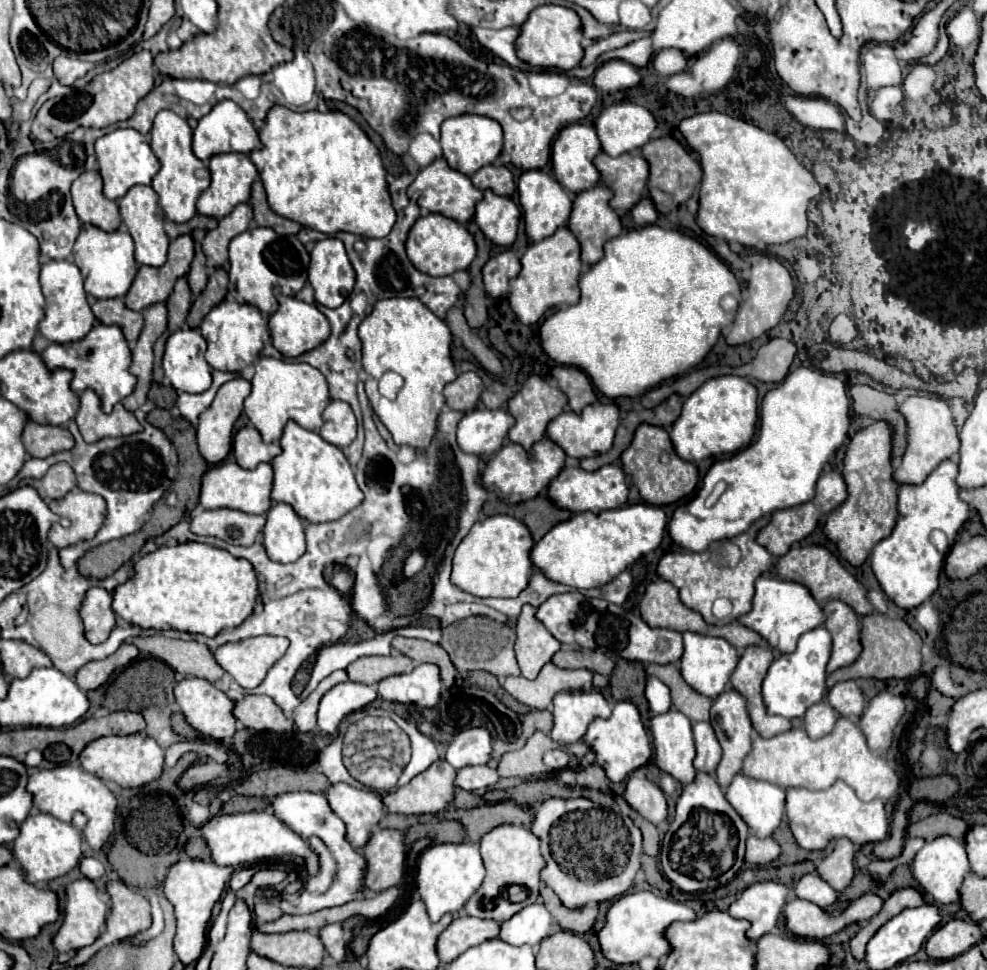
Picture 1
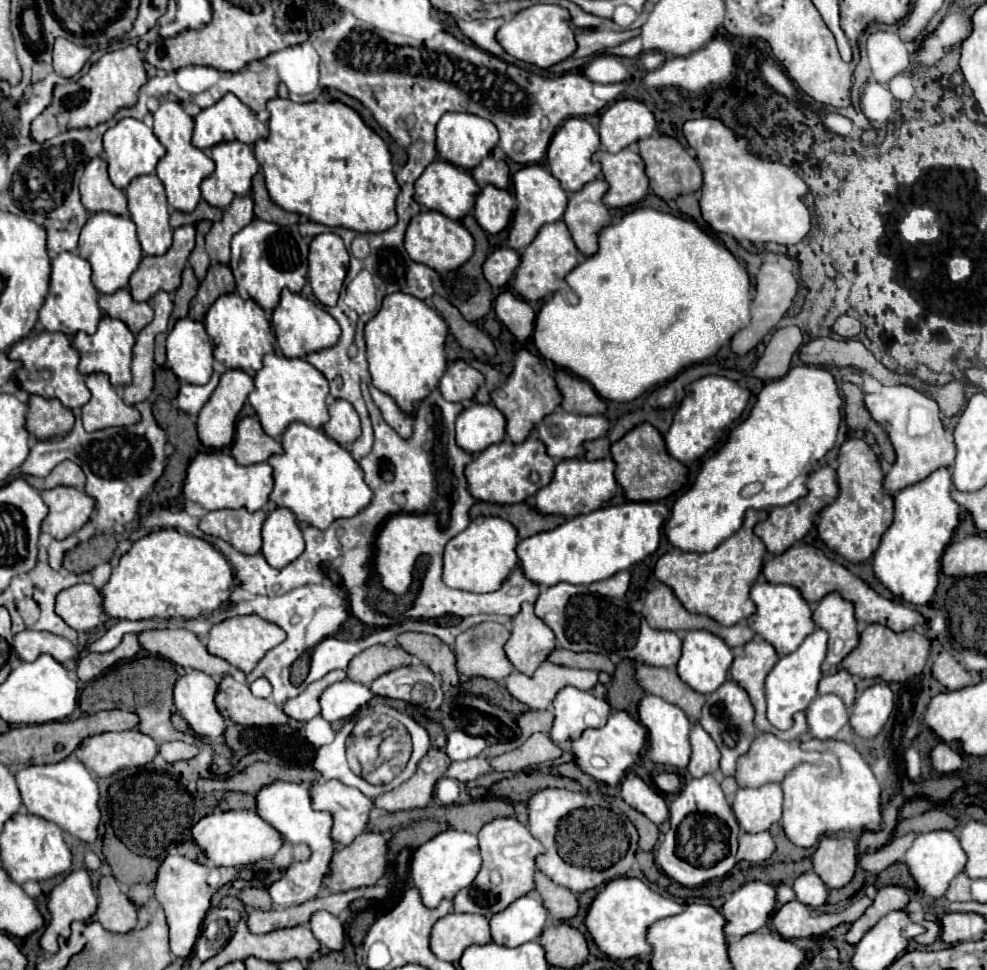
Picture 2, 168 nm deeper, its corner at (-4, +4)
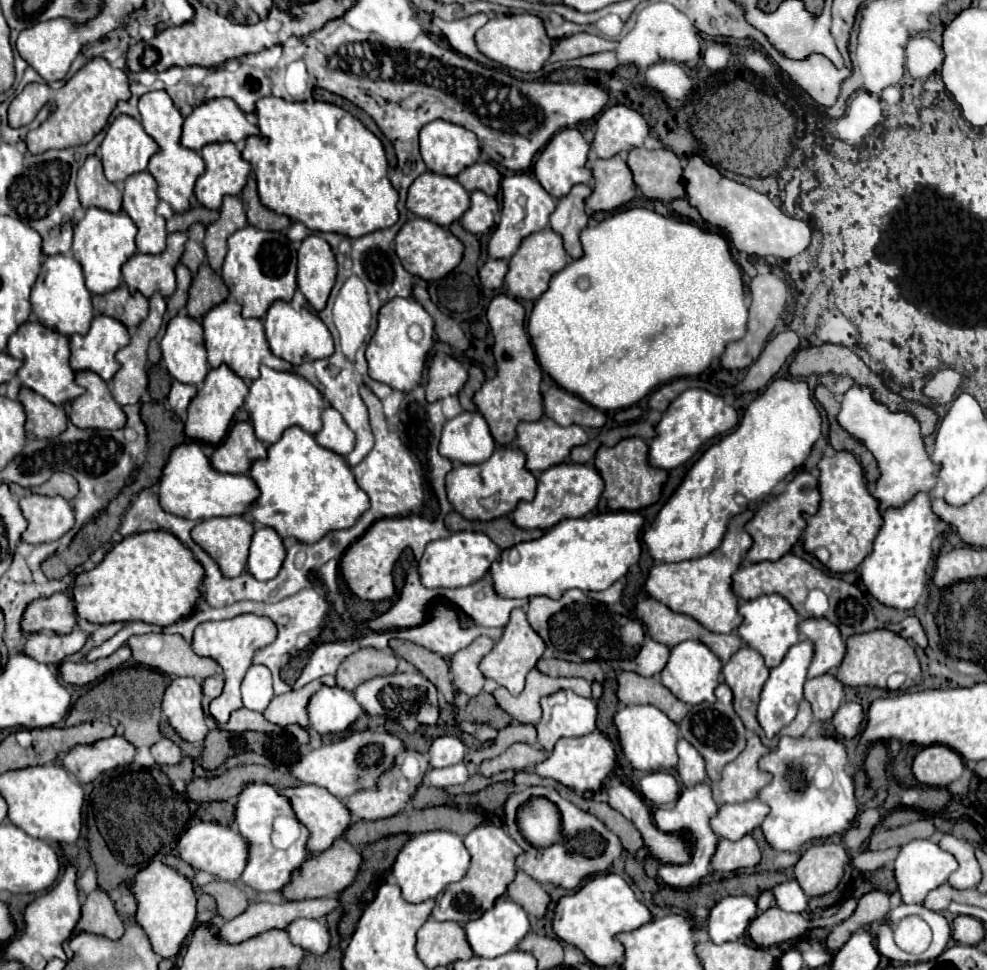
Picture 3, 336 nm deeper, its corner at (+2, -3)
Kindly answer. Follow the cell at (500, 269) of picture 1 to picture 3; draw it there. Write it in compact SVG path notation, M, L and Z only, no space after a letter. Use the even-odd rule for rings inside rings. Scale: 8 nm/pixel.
M488 259L480 269L480 281L488 289L498 289L508 273L508 261L504 259Z

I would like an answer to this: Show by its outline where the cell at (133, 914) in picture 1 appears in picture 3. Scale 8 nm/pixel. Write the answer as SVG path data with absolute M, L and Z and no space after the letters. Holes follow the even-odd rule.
M96 889L88 893L88 899L82 905L82 917L74 933L80 933L80 931L104 935L108 939L120 939L124 935L124 923L116 913L114 903L110 901L106 891Z

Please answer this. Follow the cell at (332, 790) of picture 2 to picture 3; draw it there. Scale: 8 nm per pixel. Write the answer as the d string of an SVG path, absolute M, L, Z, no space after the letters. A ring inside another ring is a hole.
M300 785L300 787L292 787L292 789L282 789L282 793L292 801L292 809L294 809L296 817L308 827L308 831L310 831L308 847L312 853L322 853L322 851L330 849L332 843L338 837L342 837L352 823L352 813L346 807L346 803L340 801L338 797L334 797L332 793L328 793L328 789L324 789L324 787Z

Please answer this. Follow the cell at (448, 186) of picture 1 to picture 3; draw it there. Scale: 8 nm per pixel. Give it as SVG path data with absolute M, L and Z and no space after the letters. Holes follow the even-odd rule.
M432 171L422 173L408 189L406 207L414 215L438 223L442 227L458 221L470 205L470 193L458 183L456 177L438 175Z

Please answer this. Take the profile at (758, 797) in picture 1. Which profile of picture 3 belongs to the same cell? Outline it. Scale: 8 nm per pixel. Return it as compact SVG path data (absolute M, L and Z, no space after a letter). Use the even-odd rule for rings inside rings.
M760 799L722 805L718 815L712 819L712 829L718 837L738 841L744 835L752 833L756 827L760 827L766 815L768 805L764 805Z

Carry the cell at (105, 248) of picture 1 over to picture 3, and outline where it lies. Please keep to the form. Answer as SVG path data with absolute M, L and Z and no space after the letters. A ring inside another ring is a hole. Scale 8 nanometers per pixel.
M88 209L84 219L74 227L74 259L82 265L86 287L94 295L104 295L114 291L122 281L122 265L136 253L136 225L124 213L108 213L102 209Z

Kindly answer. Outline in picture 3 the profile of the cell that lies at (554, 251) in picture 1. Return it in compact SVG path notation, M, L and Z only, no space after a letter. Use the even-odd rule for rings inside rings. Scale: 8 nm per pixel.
M546 227L544 231L532 233L530 237L526 237L522 241L520 249L510 259L510 271L506 273L508 295L512 295L516 299L534 301L544 293L544 289L548 289L548 281L552 279L552 275L556 275L564 267L566 267L566 251L564 251L562 237L556 231L552 231L550 227Z

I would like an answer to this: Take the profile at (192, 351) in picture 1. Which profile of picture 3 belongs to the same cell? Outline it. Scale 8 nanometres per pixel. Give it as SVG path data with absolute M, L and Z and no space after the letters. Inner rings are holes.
M176 315L160 341L168 373L186 385L200 385L208 375L202 325L188 315Z

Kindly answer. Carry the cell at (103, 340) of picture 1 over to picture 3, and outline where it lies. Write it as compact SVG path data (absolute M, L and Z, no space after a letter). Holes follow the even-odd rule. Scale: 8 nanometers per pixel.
M98 315L94 317L86 335L70 337L70 367L74 371L94 371L104 381L110 381L120 369L114 355L118 349L126 347L128 341L130 333L120 321L106 315Z

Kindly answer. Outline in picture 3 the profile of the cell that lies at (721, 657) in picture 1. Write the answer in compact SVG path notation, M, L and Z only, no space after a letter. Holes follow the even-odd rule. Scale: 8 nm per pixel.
M682 641L676 647L672 647L670 651L670 659L668 665L662 669L660 673L660 681L684 703L688 705L698 705L698 703L712 703L716 701L714 697L714 689L718 687L718 677L722 671L722 663L720 659L700 641Z

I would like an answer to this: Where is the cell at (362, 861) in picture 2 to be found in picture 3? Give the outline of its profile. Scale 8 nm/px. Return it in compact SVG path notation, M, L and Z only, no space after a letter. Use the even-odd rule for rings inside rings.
M340 837L334 841L334 845L330 849L326 849L324 853L314 855L312 859L308 859L300 873L296 873L296 877L292 877L292 885L288 885L288 889L284 889L284 897L288 899L316 899L316 897L332 897L342 893L346 887L350 887L360 871L362 865L362 855L356 847L350 845L350 841L346 841L346 837Z

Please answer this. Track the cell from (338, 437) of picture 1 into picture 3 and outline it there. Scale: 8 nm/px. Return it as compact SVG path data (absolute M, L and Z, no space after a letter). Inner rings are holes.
M332 407L324 409L322 423L324 423L324 427L314 435L316 441L324 449L330 449L330 451L346 457L354 449L354 441L356 441L354 431L346 425L342 415Z

